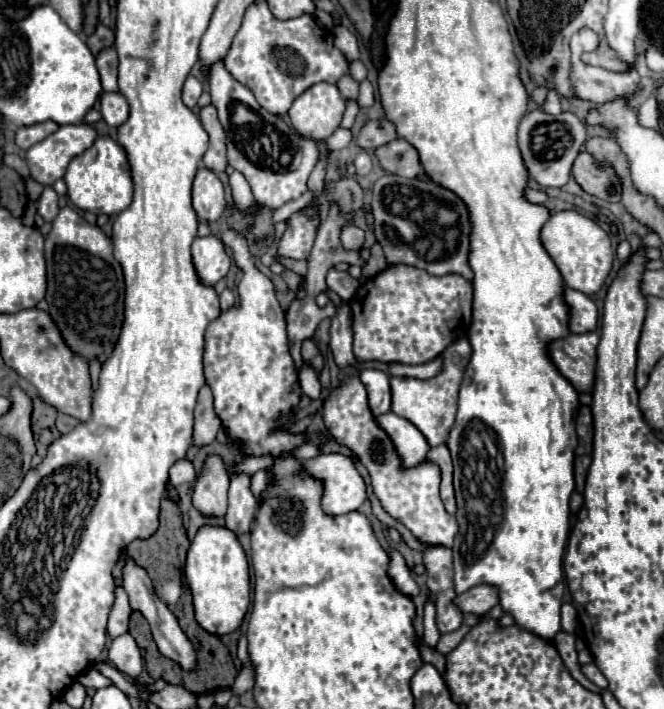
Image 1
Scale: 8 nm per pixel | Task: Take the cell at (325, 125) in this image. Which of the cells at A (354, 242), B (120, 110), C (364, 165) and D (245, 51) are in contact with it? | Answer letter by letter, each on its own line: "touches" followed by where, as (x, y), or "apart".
A: apart
B: apart
C: apart
D: touches (308, 88)

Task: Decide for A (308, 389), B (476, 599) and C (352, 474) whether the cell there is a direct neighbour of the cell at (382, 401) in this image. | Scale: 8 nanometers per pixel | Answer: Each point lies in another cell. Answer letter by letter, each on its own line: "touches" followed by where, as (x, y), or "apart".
A: apart
B: apart
C: apart

